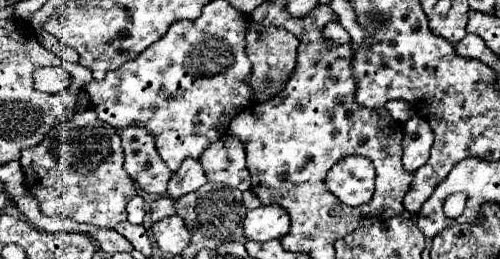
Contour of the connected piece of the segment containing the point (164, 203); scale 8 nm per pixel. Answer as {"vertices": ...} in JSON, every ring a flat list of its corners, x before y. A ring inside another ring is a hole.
{"vertices":[[158,197,152,205,150,205,150,217,152,217,152,221,160,221,160,219,164,219,164,217,170,217,170,215,174,215,176,211,174,211,174,199,170,199,170,197]]}

